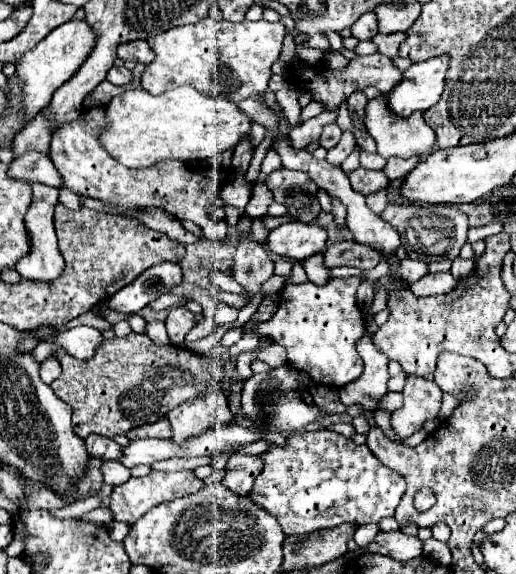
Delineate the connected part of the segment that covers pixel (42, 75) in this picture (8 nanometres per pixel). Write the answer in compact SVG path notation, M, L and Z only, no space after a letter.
M69 20L55 30L51 30L35 48L27 50L19 60L17 60L17 76L23 84L23 106L21 112L25 114L27 122L35 120L35 116L45 110L51 104L51 98L55 90L81 68L85 56L89 56L91 48L95 44L95 34L89 28L85 20Z

